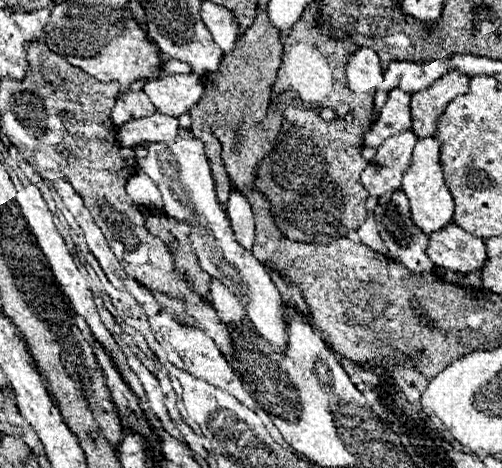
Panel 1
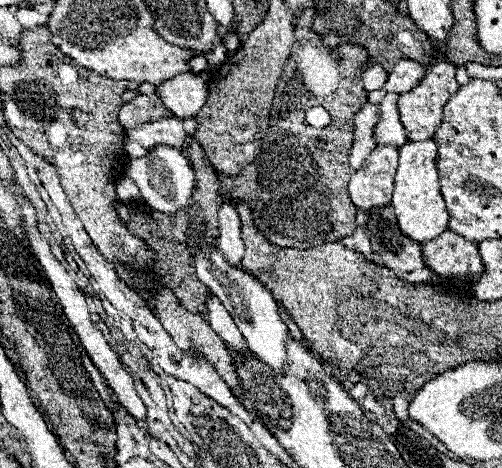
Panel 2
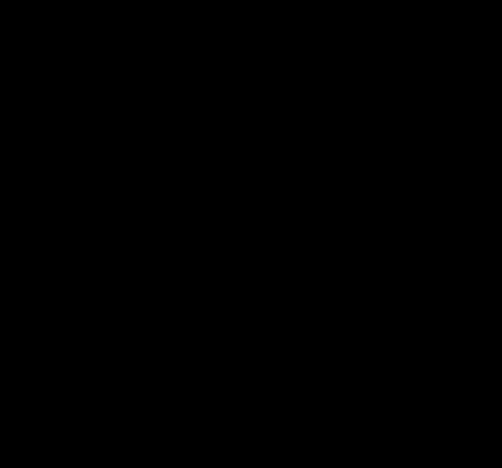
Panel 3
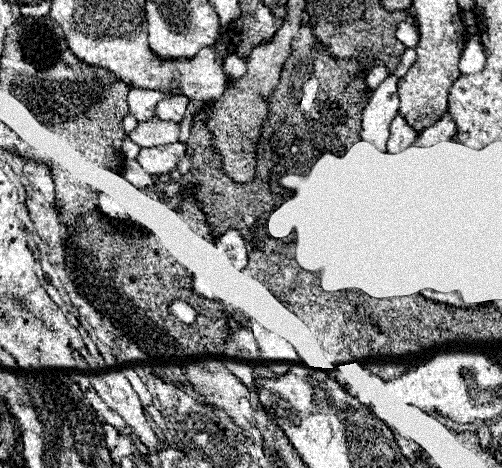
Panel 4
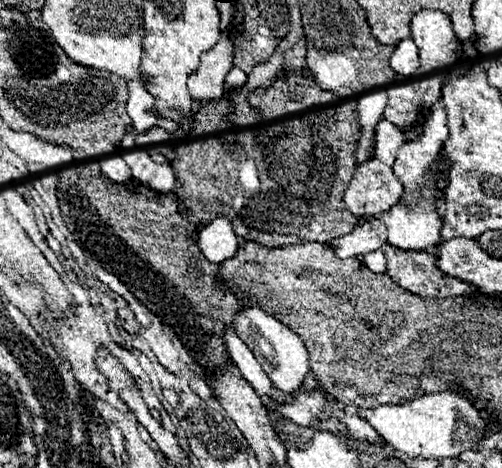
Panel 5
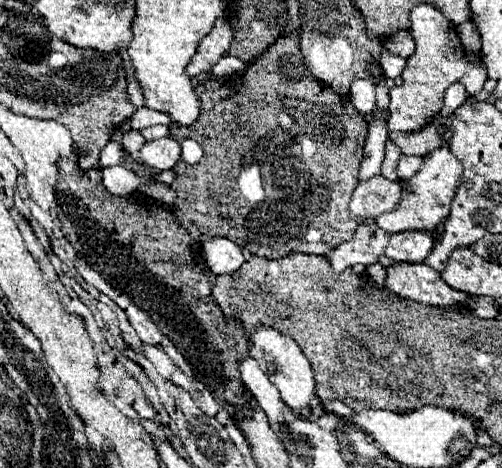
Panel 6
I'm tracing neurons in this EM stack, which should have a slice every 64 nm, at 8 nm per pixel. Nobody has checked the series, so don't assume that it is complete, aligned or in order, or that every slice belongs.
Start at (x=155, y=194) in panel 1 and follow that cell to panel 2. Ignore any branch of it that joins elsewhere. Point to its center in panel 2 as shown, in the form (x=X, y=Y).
(x=127, y=191)

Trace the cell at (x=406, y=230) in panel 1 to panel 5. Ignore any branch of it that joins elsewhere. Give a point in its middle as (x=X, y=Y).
(x=418, y=272)

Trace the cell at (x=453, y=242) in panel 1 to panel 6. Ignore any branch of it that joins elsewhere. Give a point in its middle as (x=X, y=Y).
(x=466, y=271)

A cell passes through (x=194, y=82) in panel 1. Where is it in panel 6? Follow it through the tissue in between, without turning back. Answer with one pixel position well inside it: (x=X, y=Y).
(x=163, y=154)

